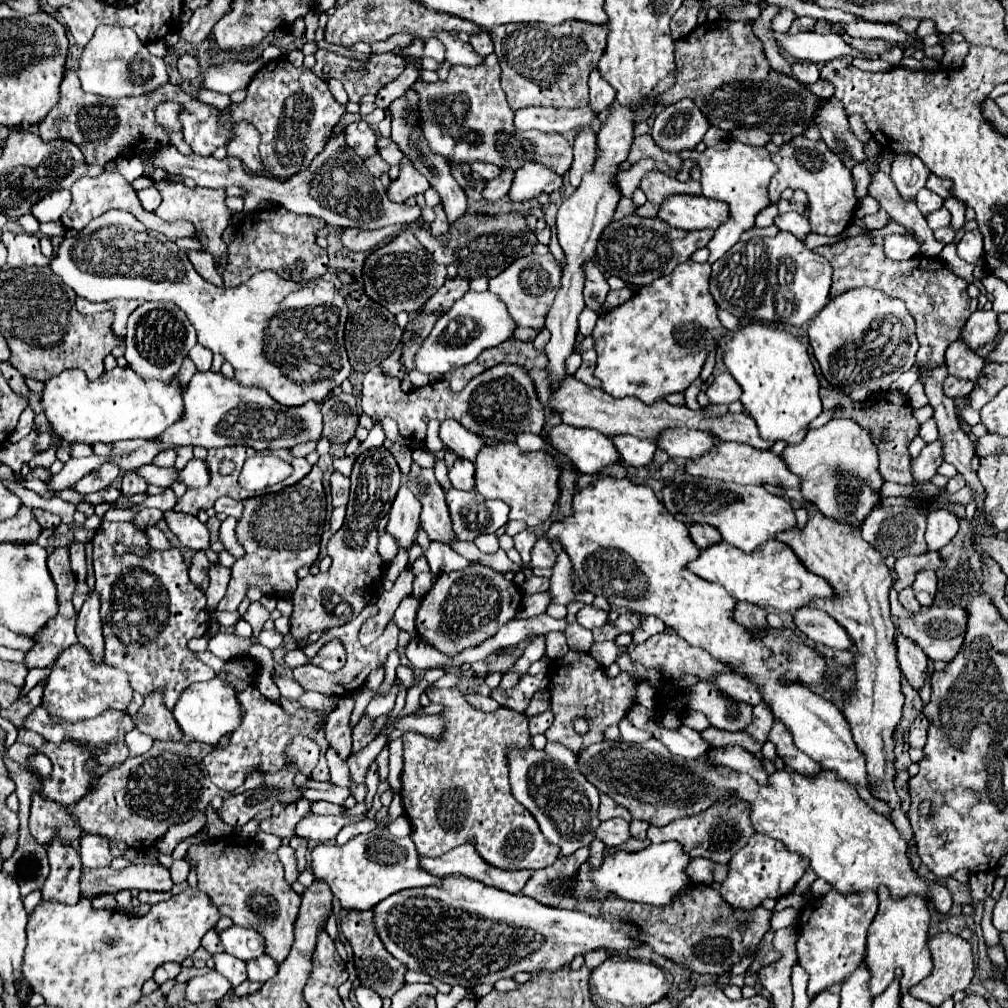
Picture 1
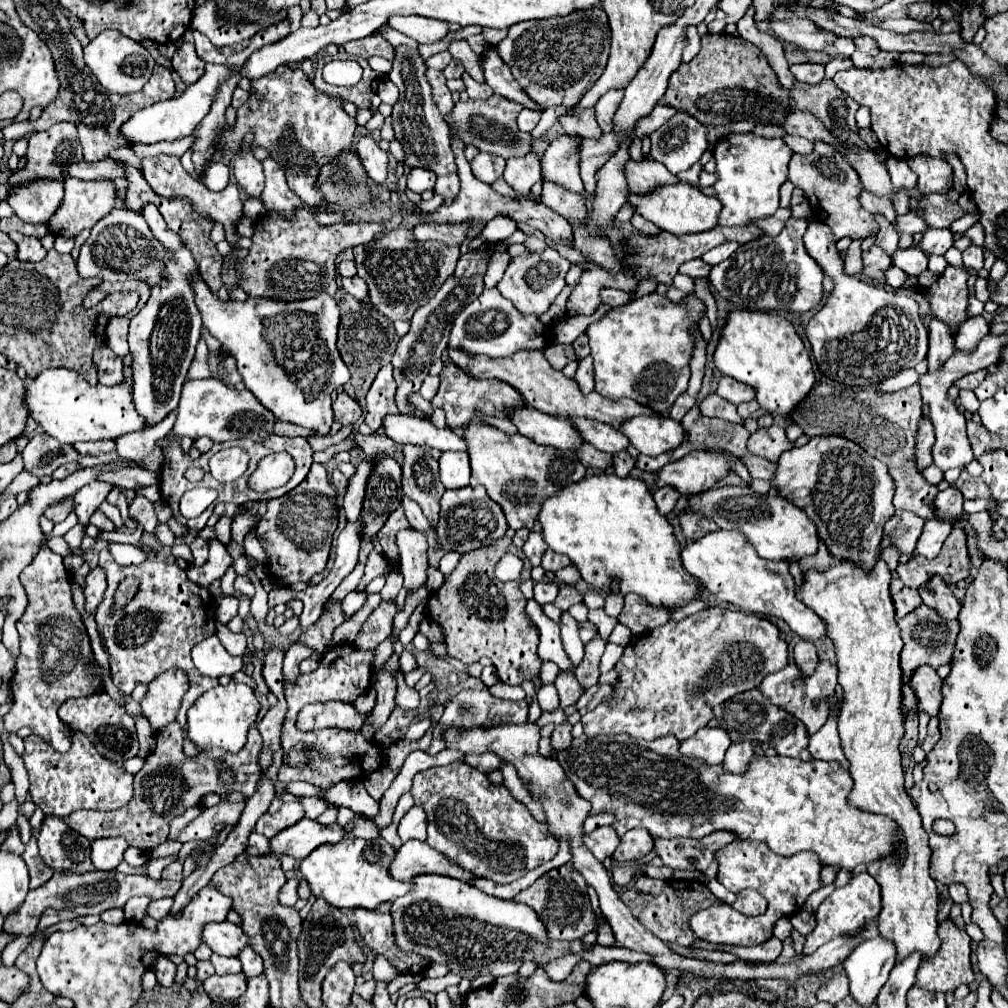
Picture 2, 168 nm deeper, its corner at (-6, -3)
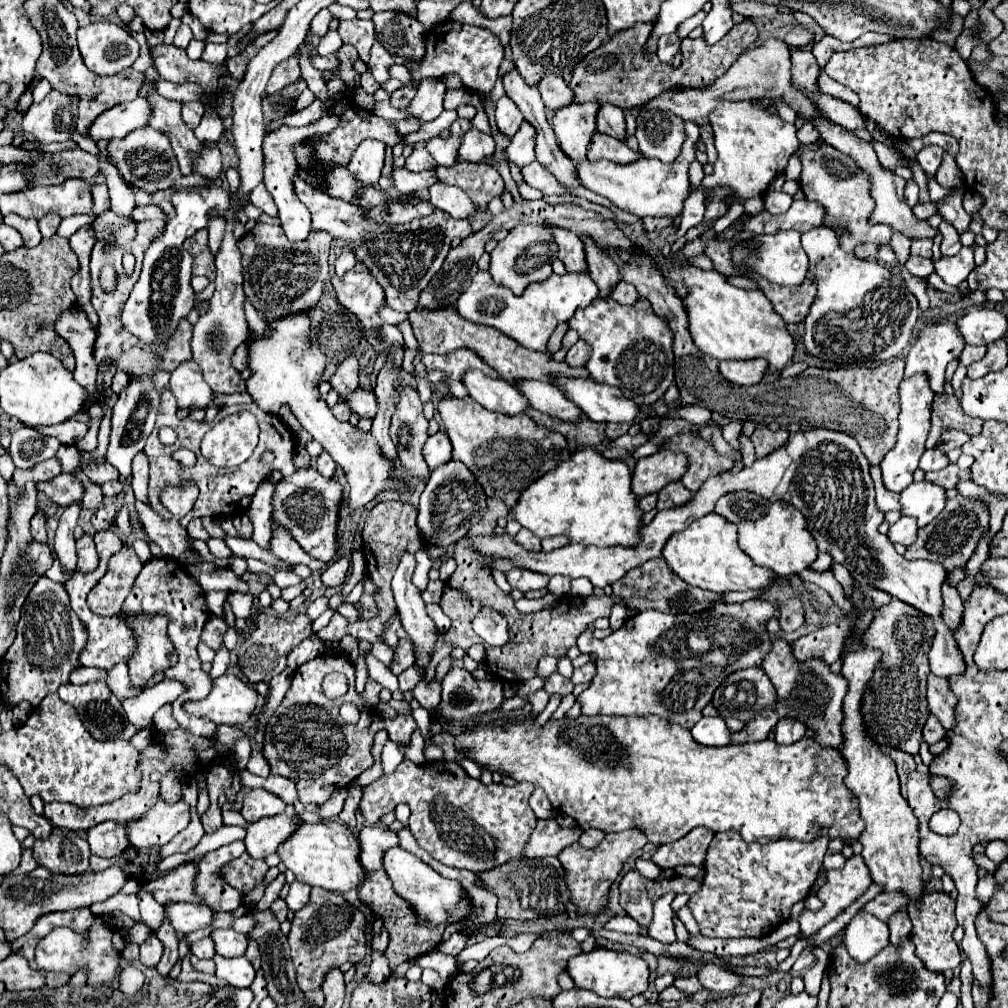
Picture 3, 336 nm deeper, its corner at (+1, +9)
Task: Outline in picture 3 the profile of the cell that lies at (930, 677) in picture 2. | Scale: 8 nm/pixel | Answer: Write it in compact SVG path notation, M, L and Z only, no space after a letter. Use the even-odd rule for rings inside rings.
M936 675L928 677L928 707L940 719L944 729L950 731L950 727L956 727L956 697L946 679Z

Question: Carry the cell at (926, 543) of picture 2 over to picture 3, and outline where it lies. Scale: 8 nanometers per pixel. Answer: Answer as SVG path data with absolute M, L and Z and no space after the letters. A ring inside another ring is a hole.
M900 517L894 525L890 525L888 529L888 541L890 543L900 543L900 545L910 545L914 543L916 539L916 533L918 533L918 527L916 527L916 519L912 517Z

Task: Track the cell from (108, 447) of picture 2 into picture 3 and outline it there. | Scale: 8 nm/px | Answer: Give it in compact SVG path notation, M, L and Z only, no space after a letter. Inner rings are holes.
M70 419L68 423L60 423L56 427L34 427L36 431L40 431L42 435L48 435L48 437L56 437L60 439L60 443L66 443L66 445L76 445L88 431L88 425L78 421L78 419Z

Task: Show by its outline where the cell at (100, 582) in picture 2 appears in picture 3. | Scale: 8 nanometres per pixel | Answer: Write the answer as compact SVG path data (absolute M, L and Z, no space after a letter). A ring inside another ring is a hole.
M84 533L78 541L76 541L76 549L78 549L78 571L80 573L88 573L98 565L98 553L94 547L94 537Z

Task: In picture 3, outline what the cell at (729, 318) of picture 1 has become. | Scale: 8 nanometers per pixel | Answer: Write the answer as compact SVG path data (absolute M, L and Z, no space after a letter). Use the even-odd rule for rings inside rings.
M478 271L478 275L472 277L470 287L456 301L456 307L464 319L490 325L514 339L516 343L524 345L526 349L548 353L546 345L556 325L568 321L576 313L576 309L586 307L592 299L596 299L596 295L598 287L592 285L588 273L552 273L546 281L528 285L522 295L514 295L506 287L496 285L488 271Z

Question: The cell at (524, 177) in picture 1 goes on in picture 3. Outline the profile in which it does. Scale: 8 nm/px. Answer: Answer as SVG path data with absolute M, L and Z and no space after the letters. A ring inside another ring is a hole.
M580 103L562 107L552 119L552 127L560 141L562 151L574 159L584 161L590 139L596 131L596 111L600 103Z

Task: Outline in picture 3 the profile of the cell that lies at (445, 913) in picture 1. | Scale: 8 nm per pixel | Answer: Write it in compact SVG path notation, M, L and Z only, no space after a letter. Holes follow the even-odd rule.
M392 847L384 853L384 869L394 883L394 891L414 905L416 913L422 919L422 925L426 927L436 927L438 923L444 923L448 919L448 909L452 909L464 899L464 889L458 881L444 879L430 865L422 863L418 857L400 847Z

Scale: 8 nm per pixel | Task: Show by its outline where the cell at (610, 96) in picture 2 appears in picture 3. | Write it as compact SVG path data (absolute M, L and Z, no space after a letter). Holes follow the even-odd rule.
M604 103L598 111L598 131L616 137L620 141L626 141L628 135L624 123L624 111L620 107L614 107L612 103Z

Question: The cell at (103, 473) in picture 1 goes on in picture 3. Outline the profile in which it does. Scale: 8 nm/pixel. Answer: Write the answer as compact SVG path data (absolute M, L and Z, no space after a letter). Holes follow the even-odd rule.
M72 503L66 507L66 511L60 517L60 525L56 529L54 537L54 555L60 561L62 573L74 573L76 571L76 547L74 547L74 527L80 515L80 503Z

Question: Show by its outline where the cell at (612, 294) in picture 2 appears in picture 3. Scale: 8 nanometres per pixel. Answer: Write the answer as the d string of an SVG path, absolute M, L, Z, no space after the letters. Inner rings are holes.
M626 281L618 283L618 285L614 287L614 291L612 291L612 299L616 299L616 301L622 303L622 305L632 305L632 303L636 303L638 297L640 297L640 295L638 295L636 287L634 287L632 283L626 283Z

